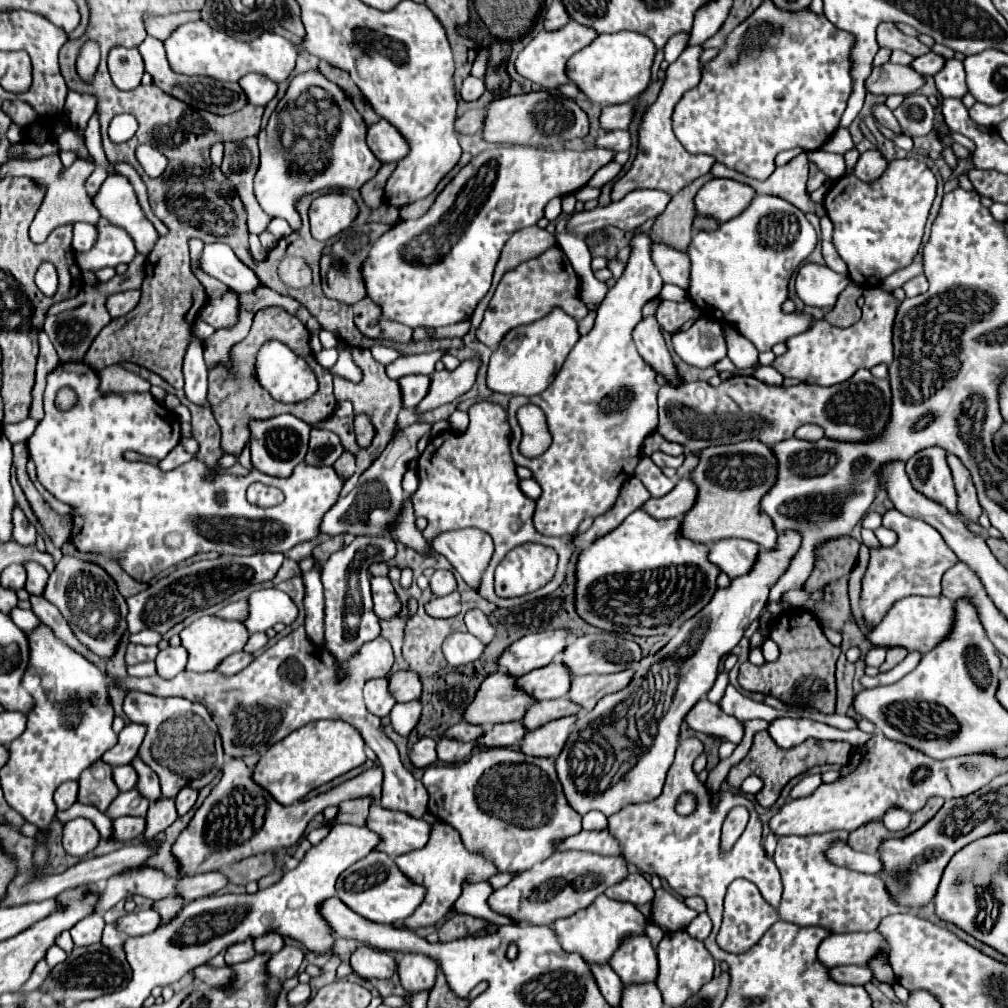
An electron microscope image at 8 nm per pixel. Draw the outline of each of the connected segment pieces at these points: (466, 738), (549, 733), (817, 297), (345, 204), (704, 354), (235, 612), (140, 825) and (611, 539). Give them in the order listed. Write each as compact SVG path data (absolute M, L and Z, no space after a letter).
M460 722L460 724L450 726L448 732L444 732L444 736L450 736L450 738L462 740L462 742L474 742L478 738L478 734L484 734L484 732L486 732L484 726L474 726L474 724L468 724L468 722Z
M566 716L562 720L552 720L544 726L540 726L538 730L532 730L526 734L526 738L522 740L520 752L526 756L538 756L538 758L556 758L560 754L560 750L564 748L568 734L574 726L574 722L578 720L578 716Z
M804 264L796 274L796 292L806 306L832 308L850 278L822 264Z
M328 192L312 200L308 214L312 236L320 242L328 242L336 234L350 228L350 224L358 216L358 206L348 194Z
M700 318L688 330L672 336L678 356L698 368L714 366L726 356L726 342L718 320Z
M248 600L232 602L232 604L228 604L226 608L222 608L216 616L230 618L230 620L246 620L246 616L248 616Z
M116 818L114 820L114 838L116 840L136 840L146 830L146 818Z
M644 510L632 512L614 532L598 538L578 556L576 608L578 614L592 626L634 634L634 636L672 636L678 628L694 618L718 590L716 578L722 570L708 560L708 546L690 542L682 536L680 518L656 520Z

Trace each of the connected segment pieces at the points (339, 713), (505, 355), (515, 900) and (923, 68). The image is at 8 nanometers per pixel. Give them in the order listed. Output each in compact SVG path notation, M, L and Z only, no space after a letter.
M304 626L296 628L292 634L280 638L274 646L270 646L268 650L264 650L258 658L254 658L254 662L244 668L242 672L234 674L234 676L222 676L220 672L206 672L206 674L196 674L196 672L180 672L178 676L164 680L160 676L152 676L152 678L124 678L122 686L130 692L130 690L144 690L148 694L154 696L180 696L192 702L198 702L202 706L206 706L206 710L210 712L212 720L218 726L220 738L222 738L222 746L224 752L230 758L244 758L244 756L252 756L252 754L264 754L264 748L270 748L272 744L276 744L278 740L284 740L290 732L306 726L308 722L314 720L344 720L348 724L352 724L364 738L364 742L374 750L374 754L378 756L382 770L384 770L384 786L382 786L382 798L380 798L380 806L386 810L400 810L406 812L414 818L422 818L422 814L426 812L426 804L428 804L428 792L422 786L420 780L416 780L410 770L400 762L398 756L398 748L396 744L384 734L382 730L382 722L378 716L370 714L366 710L364 698L362 698L362 688L370 678L376 676L384 676L390 672L394 664L394 654L392 654L392 646L386 638L376 638L368 644L364 644L360 648L360 652L356 656L350 658L350 664L346 664L346 678L344 680L336 680L336 660L330 656L330 652L324 646L316 646L308 640Z
M554 308L546 318L530 324L514 328L506 334L506 340L500 342L498 350L490 356L486 384L492 392L500 394L522 394L522 396L536 396L548 388L554 380L556 372L562 368L566 356L578 342L578 324L574 318L564 314L562 310Z
M564 850L556 852L548 860L536 864L534 868L520 872L514 880L496 890L490 896L490 906L514 918L518 924L534 924L534 926L550 926L558 918L572 916L578 910L588 908L606 888L622 882L628 876L628 862L622 856L602 856L596 852L582 850Z
M930 50L928 54L918 56L910 66L912 66L916 72L920 72L920 74L934 76L934 72L938 72L938 70L944 68L944 64L946 64L946 58L942 58L940 54L936 54L936 52Z

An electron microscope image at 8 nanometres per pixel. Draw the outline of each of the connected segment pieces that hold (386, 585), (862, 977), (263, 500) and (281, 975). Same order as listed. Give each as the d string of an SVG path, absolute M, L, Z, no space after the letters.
M374 576L372 580L372 600L374 600L374 612L382 620L392 620L398 618L404 604L400 602L390 578Z
M836 966L830 970L830 976L836 980L836 982L842 982L842 984L868 984L872 982L874 974L870 972L868 966Z
M252 484L248 488L248 502L254 506L262 506L262 508L270 508L274 504L280 504L284 500L282 492L278 488L270 488L264 484Z
M286 944L268 962L268 974L274 976L274 978L278 978L278 980L288 980L288 978L292 978L292 976L298 974L298 970L302 966L302 960L304 960L302 948Z

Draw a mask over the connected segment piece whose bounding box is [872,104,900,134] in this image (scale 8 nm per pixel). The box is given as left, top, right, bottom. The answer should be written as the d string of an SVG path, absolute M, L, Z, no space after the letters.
M874 104L874 106L872 106L872 114L874 114L874 118L878 120L878 124L882 124L882 126L890 128L890 130L892 130L892 132L896 132L896 134L900 132L896 118L894 118L892 110L890 110L886 104Z

